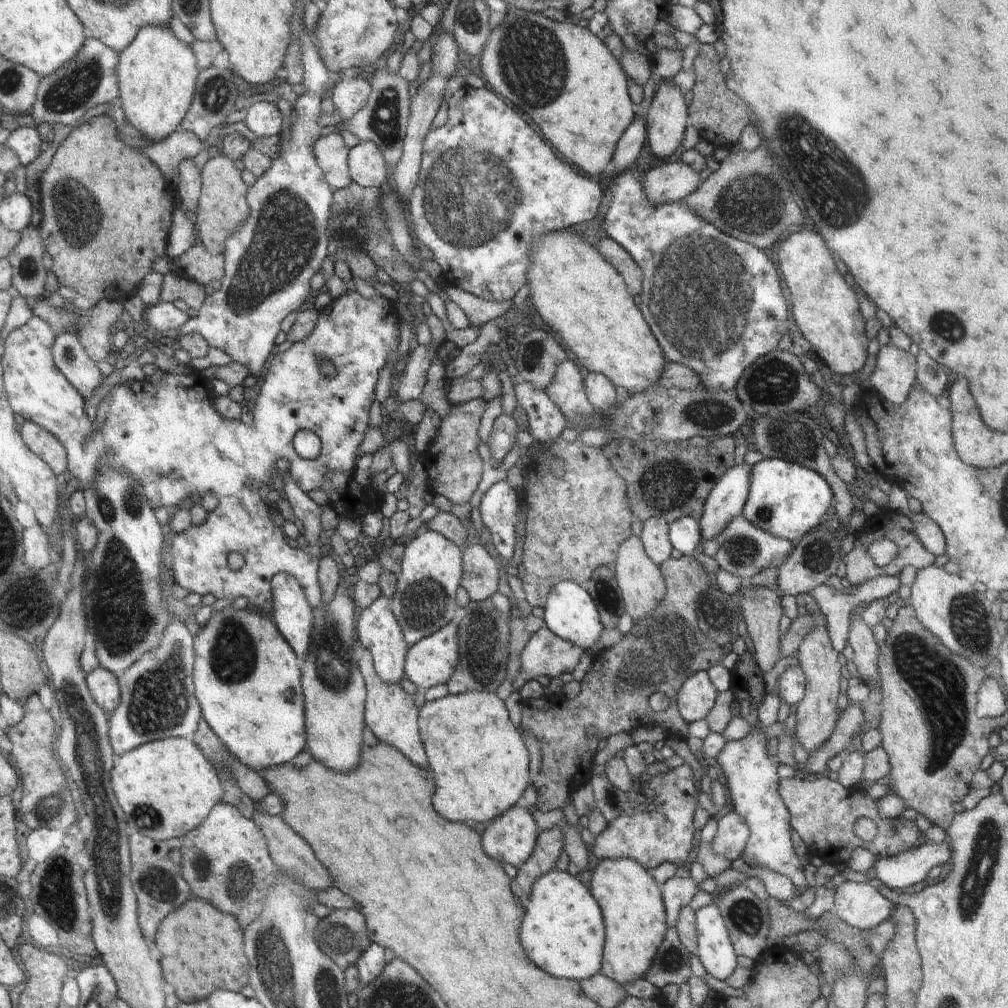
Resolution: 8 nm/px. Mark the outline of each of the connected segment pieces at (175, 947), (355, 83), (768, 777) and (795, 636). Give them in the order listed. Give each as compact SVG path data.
M192 896L163 922L157 942L168 985L184 1003L206 1000L222 989L240 992L248 984L248 960L242 944L238 918L224 914L218 906L197 896Z
M368 76L356 77L356 79L342 80L330 90L330 97L334 104L335 112L341 116L341 120L350 121L356 114L367 106L371 94L371 83Z
M759 732L739 741L728 741L716 759L727 778L727 794L732 798L734 811L741 814L749 826L749 837L742 855L754 859L759 866L764 865L774 872L782 873L793 882L795 894L805 896L806 880L802 862L796 856L790 838L791 814L788 814L783 798L778 796L776 766L780 764L770 762L766 741Z
M821 610L814 615L800 615L797 619L794 619L788 631L781 636L779 642L780 659L796 656L805 634L816 625L825 626L825 616Z

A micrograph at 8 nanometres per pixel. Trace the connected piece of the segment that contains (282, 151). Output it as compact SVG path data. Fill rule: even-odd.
M306 30L303 32L301 37L301 45L303 46L303 51L301 52L303 58L303 82L306 88L305 93L301 94L297 98L296 104L292 108L292 124L289 128L290 137L281 138L281 145L279 148L279 153L277 157L272 159L272 164L268 167L268 170L265 170L264 174L261 174L252 185L250 190L247 190L247 203L250 207L250 213L247 214L247 217L241 222L239 229L236 229L231 237L227 240L227 249L225 252L226 262L227 262L227 273L222 280L222 284L219 290L214 291L211 295L208 296L204 306L197 310L197 315L190 318L188 322L182 328L184 334L190 334L190 332L198 332L211 343L212 347L220 348L224 350L231 358L244 365L247 368L248 376L260 376L262 370L264 370L264 364L276 344L276 336L280 332L280 322L284 320L284 316L288 316L290 312L298 311L298 308L304 304L304 300L310 296L310 278L320 270L326 254L328 254L328 220L330 220L330 204L332 204L332 190L331 186L326 184L326 175L321 169L319 162L317 161L315 154L316 142L322 138L322 126L320 126L320 114L322 114L322 96L324 96L324 90L326 86L329 86L329 72L324 66L324 63L321 61L319 52L315 47L316 44L310 36L310 31Z

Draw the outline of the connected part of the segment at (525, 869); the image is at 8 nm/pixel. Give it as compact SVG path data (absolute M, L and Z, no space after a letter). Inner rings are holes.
M556 825L554 828L542 829L539 831L538 840L535 842L535 850L524 864L517 868L516 877L512 879L513 894L516 897L527 901L535 882L543 876L544 873L550 872L556 868L557 860L562 854L565 845L565 832Z

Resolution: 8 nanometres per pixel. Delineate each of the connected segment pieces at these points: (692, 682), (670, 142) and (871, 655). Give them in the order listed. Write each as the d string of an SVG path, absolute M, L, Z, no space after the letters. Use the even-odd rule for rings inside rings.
M707 671L691 674L679 690L679 713L688 724L702 720L712 710L716 696Z
M671 80L664 82L656 92L645 117L647 146L654 156L666 158L676 152L686 132L686 102L679 88Z
M856 613L851 618L849 629L848 644L853 648L854 663L858 668L859 676L862 680L879 679L877 672L879 645L861 613Z

